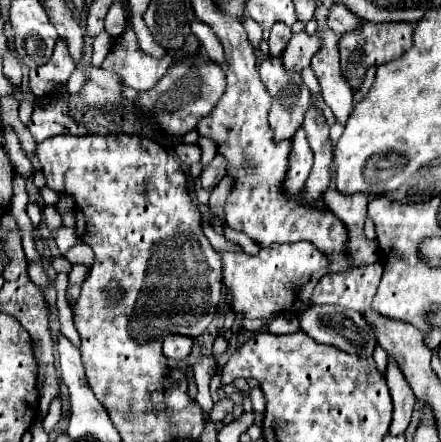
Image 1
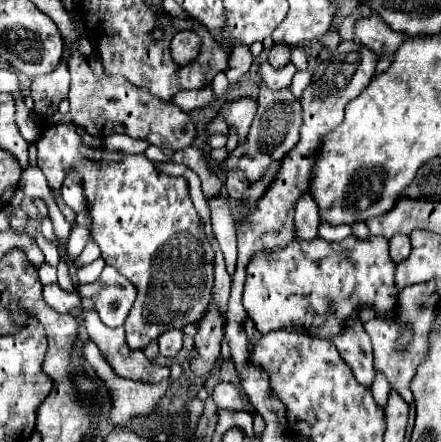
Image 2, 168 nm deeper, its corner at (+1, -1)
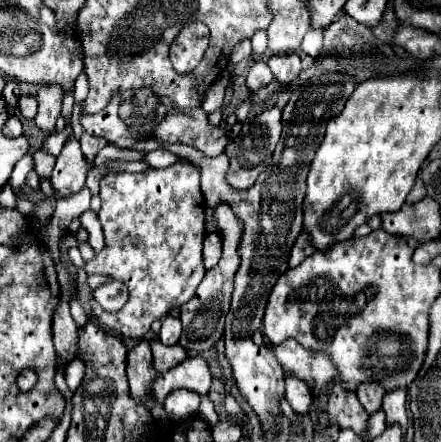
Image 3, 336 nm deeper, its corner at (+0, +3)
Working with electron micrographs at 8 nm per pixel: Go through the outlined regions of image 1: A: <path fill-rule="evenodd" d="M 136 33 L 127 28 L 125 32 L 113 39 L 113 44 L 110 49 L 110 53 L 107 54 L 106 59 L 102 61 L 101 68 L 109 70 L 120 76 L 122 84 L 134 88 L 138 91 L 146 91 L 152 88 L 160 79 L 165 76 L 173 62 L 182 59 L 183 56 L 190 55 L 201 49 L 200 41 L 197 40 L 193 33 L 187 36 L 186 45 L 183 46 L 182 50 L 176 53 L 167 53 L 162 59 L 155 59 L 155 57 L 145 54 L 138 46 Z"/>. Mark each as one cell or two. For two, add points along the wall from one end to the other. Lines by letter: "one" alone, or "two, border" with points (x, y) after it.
A: one

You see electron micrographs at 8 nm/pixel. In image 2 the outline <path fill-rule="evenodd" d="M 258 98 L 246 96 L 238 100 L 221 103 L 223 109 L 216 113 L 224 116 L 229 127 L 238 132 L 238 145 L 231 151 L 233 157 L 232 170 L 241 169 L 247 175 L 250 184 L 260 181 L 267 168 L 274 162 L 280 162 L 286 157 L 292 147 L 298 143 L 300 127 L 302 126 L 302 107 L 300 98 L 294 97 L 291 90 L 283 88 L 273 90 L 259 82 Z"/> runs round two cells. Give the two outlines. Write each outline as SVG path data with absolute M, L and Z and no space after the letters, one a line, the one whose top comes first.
M259 82L258 87L257 113L249 127L246 140L244 144L238 144L236 149L231 151L231 157L233 157L231 169L244 171L250 184L260 181L268 167L274 162L280 162L290 153L291 148L298 143L302 126L300 98L294 97L291 90L288 88L273 90L266 87L263 82Z
M246 96L238 100L221 103L223 109L218 109L216 113L224 116L229 127L235 128L238 132L238 144L244 144L249 127L257 113L257 100Z

